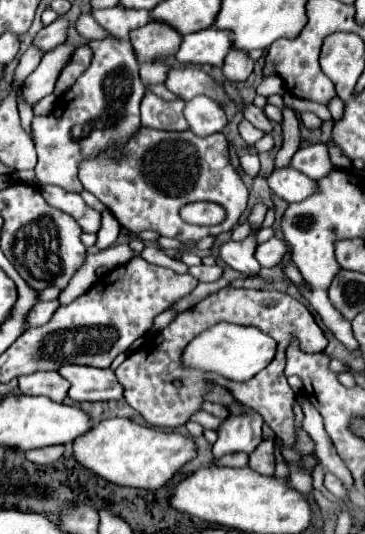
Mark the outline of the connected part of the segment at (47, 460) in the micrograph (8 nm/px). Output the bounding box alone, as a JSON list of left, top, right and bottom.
[26,444,66,464]

